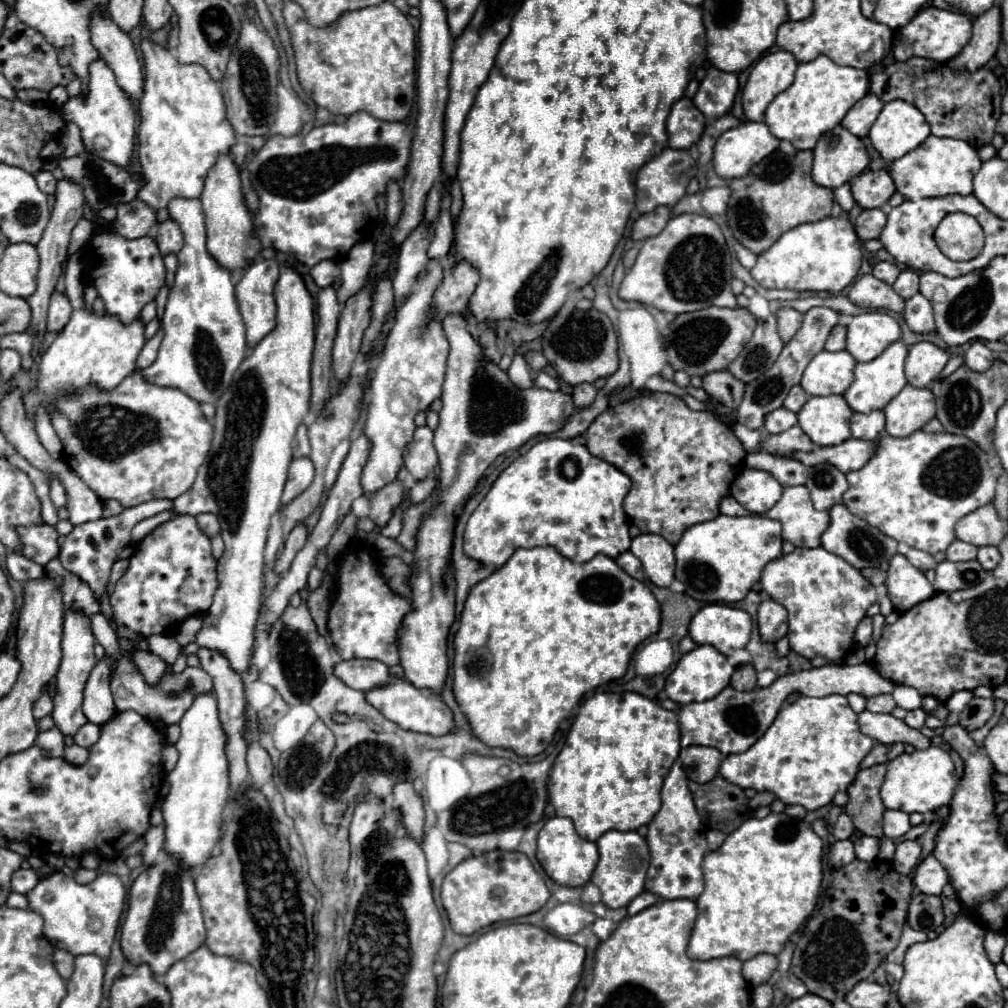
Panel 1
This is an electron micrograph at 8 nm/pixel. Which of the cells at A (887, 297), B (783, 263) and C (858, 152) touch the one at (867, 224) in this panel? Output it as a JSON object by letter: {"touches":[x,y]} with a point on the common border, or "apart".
{"A":"apart","B":{"touches":[856,234]},"C":"apart"}

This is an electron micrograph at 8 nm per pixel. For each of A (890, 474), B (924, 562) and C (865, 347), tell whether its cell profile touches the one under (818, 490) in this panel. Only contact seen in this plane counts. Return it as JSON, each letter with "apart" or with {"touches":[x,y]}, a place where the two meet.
{"A":{"touches":[847,487]},"B":"apart","C":"apart"}

